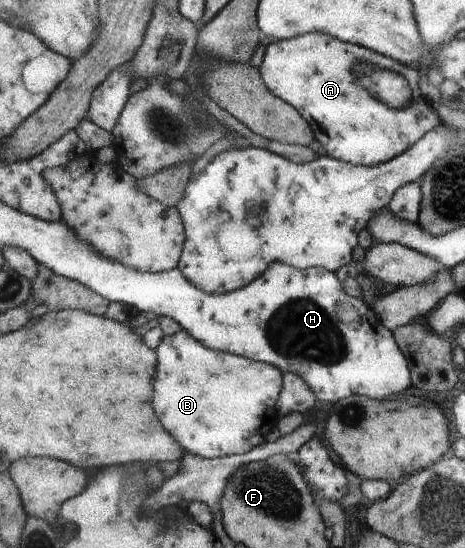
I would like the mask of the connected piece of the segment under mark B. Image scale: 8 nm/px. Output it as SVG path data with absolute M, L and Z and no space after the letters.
M181 330L175 336L166 335L159 346L159 384L155 384L155 408L163 416L163 424L183 440L188 454L215 460L227 456L243 455L266 444L267 436L278 425L281 414L277 404L283 395L285 375L273 364L235 355L217 352L197 340L189 330Z

